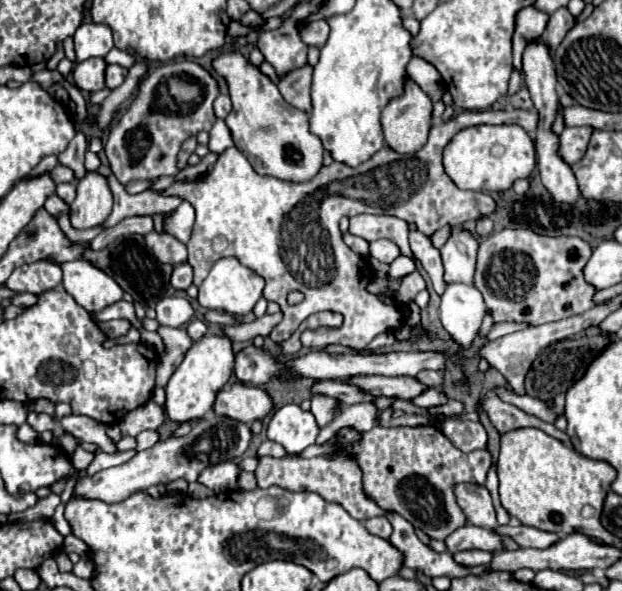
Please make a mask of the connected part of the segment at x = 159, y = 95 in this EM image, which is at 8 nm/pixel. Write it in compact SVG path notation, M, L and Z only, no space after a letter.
M193 61L165 63L139 81L137 95L119 123L111 129L105 153L115 177L125 185L139 177L177 175L177 153L189 137L199 131L209 131L217 121L213 101L219 95L219 85L201 65Z

